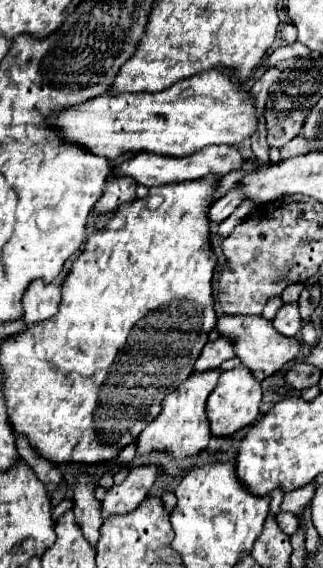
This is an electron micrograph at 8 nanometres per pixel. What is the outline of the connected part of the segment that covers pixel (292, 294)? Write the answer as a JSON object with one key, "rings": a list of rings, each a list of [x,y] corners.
{"rings":[[[291,283],[291,285],[287,285],[287,289],[285,289],[283,295],[281,295],[283,303],[297,301],[297,299],[299,299],[299,293],[301,293],[301,289],[303,289],[303,285],[305,285],[305,283]]]}

